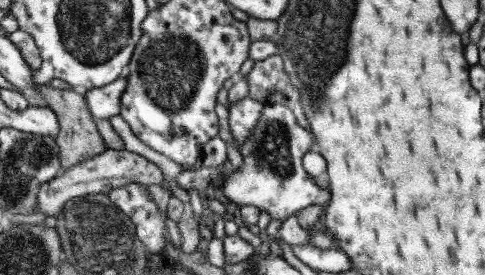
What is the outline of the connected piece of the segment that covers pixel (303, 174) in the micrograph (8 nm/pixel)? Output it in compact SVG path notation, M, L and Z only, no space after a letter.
M285 104L266 107L251 140L241 147L243 165L235 169L222 185L223 195L237 207L257 206L267 211L271 219L284 222L295 212L310 205L327 205L331 201L331 188L321 189L313 176L303 167L303 155L316 149L312 131L299 125L295 113Z

